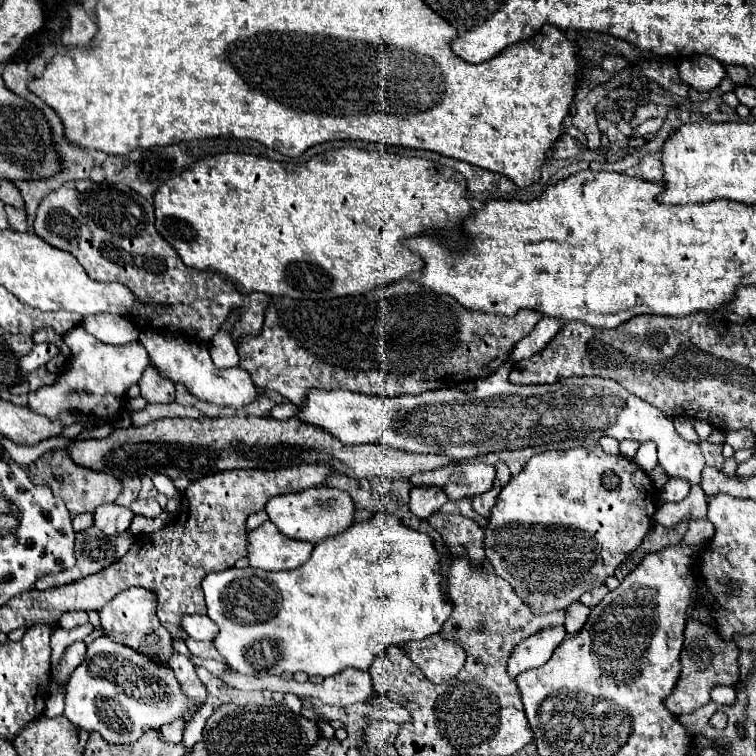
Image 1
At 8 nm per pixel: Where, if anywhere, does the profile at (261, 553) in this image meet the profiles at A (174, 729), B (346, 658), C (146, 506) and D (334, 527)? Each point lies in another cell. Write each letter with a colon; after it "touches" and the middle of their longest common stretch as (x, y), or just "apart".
A: apart
B: touches (284, 569)
C: apart
D: touches (287, 535)

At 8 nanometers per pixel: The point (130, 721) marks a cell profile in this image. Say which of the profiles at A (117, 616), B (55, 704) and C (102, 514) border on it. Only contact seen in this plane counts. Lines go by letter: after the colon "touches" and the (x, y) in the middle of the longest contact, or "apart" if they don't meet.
A: touches (135, 651)
B: touches (63, 700)
C: apart

